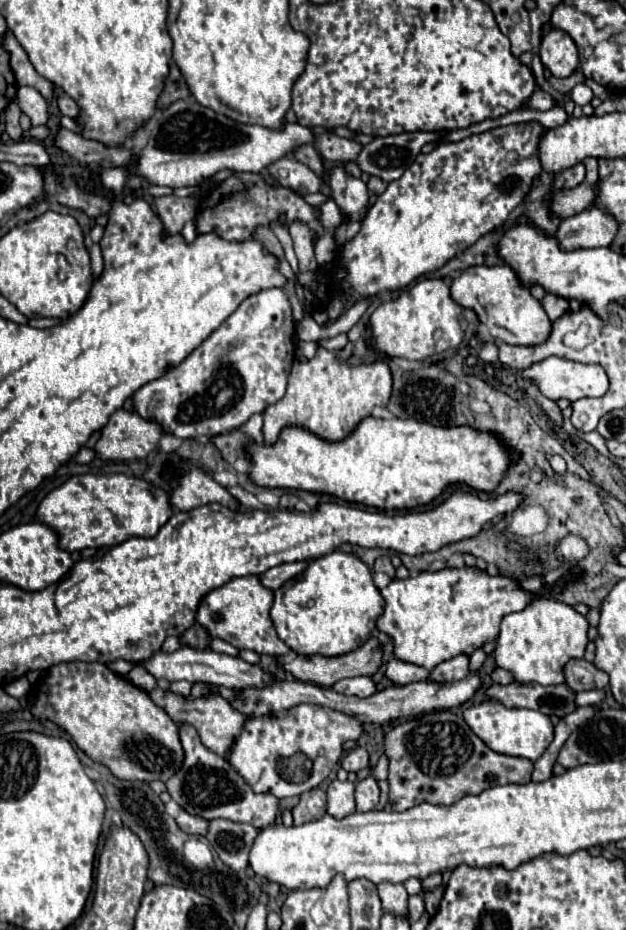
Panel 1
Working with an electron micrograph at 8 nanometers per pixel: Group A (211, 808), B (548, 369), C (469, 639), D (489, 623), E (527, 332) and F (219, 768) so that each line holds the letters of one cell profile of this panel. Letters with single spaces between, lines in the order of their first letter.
A F
B
C D
E

